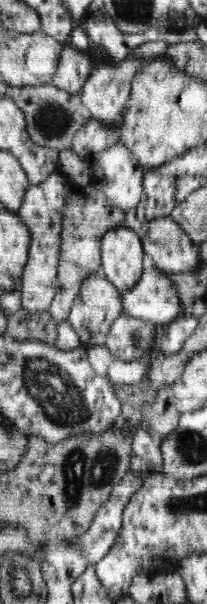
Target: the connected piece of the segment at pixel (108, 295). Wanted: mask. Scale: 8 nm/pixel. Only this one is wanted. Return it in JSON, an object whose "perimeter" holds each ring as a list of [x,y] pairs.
{"perimeter":[[[102,271],[94,272],[82,280],[81,288],[66,320],[80,336],[81,346],[86,351],[105,345],[106,334],[113,321],[123,313],[120,294],[121,291]]]}

